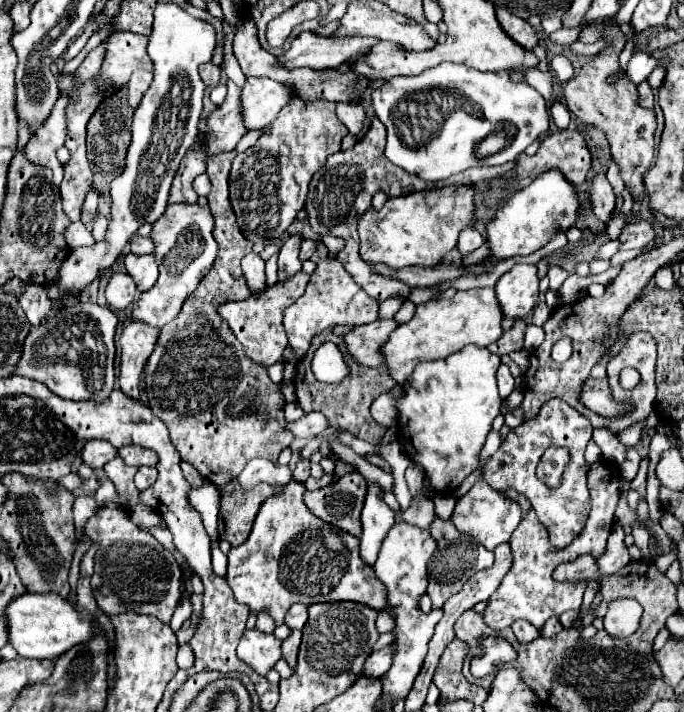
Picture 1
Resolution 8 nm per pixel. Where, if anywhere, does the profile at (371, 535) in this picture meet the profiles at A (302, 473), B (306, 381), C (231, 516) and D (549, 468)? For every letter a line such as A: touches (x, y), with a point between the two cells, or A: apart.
A: apart
B: apart
C: apart
D: apart

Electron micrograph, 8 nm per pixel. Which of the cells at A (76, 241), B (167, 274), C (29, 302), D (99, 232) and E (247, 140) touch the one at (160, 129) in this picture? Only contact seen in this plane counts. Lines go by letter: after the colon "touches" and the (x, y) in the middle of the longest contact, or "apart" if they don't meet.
A: touches (83, 246)
B: touches (160, 215)
C: touches (50, 298)
D: touches (105, 234)
E: apart

